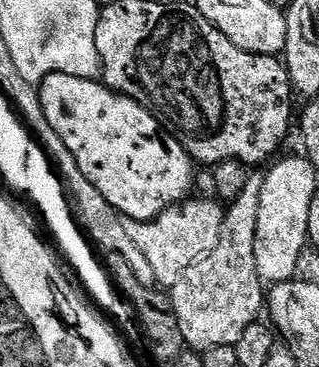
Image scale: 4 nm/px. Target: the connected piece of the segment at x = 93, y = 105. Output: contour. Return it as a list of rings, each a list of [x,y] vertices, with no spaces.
[[[55,73],[45,78],[39,85],[43,113],[51,121],[51,129],[59,133],[63,145],[71,149],[79,169],[83,169],[87,181],[107,197],[107,201],[125,219],[140,223],[150,223],[169,207],[185,202],[195,187],[195,163],[179,145],[179,141],[167,134],[164,127],[147,109],[140,107],[135,100],[111,90],[97,79],[84,79],[67,73]]]

